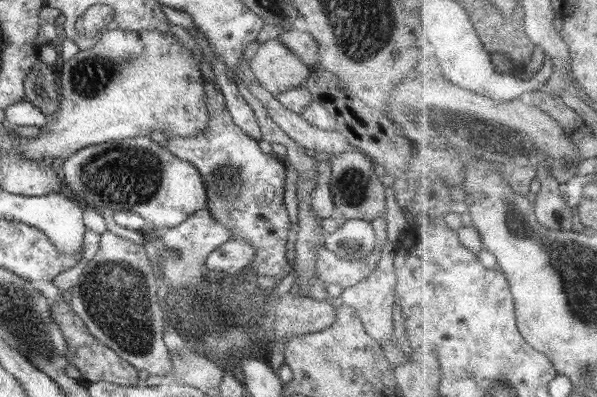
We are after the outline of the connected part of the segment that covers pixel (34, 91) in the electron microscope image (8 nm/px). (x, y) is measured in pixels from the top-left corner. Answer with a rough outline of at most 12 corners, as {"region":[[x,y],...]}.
{"region":[[38,60],[24,81],[25,99],[44,114],[60,105],[58,74]]}

